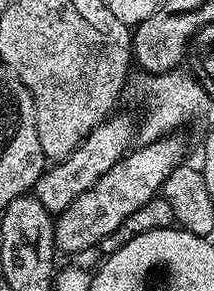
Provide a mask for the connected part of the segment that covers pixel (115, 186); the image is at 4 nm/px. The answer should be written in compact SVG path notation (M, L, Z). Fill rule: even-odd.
M179 135L159 137L140 146L140 149L132 148L127 156L109 167L85 195L77 195L77 199L55 217L55 248L60 254L94 250L106 236L121 227L125 219L160 196L165 179L169 179L171 172L184 160L183 141Z

